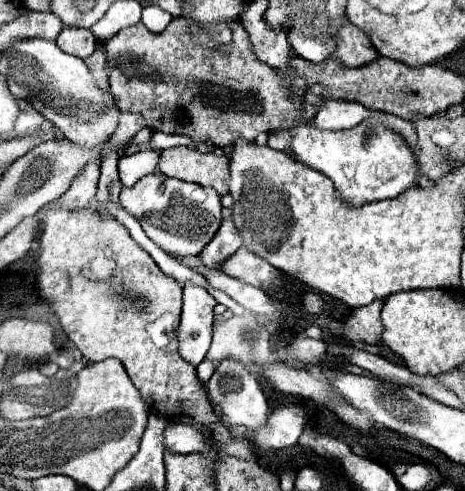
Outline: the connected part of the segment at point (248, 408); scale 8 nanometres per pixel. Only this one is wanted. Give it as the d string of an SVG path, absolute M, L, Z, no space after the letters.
M235 357L223 359L215 367L215 373L211 375L209 385L207 385L207 393L209 393L211 403L221 409L223 421L227 421L231 425L245 425L249 431L253 431L259 425L263 425L267 419L269 409L267 409L267 399L265 399L261 385L257 383L255 377L251 377L251 373L245 369L245 365L241 361L237 361Z

